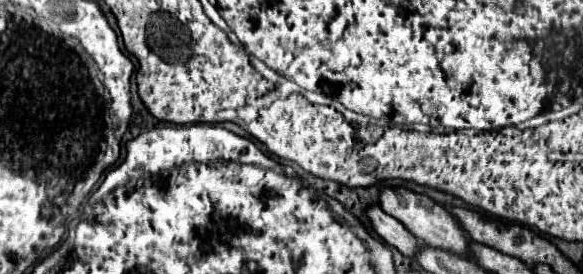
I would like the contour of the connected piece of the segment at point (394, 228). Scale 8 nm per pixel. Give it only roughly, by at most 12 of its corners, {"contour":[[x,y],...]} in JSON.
{"contour":[[379,205],[365,215],[381,239],[413,257],[419,241]]}

